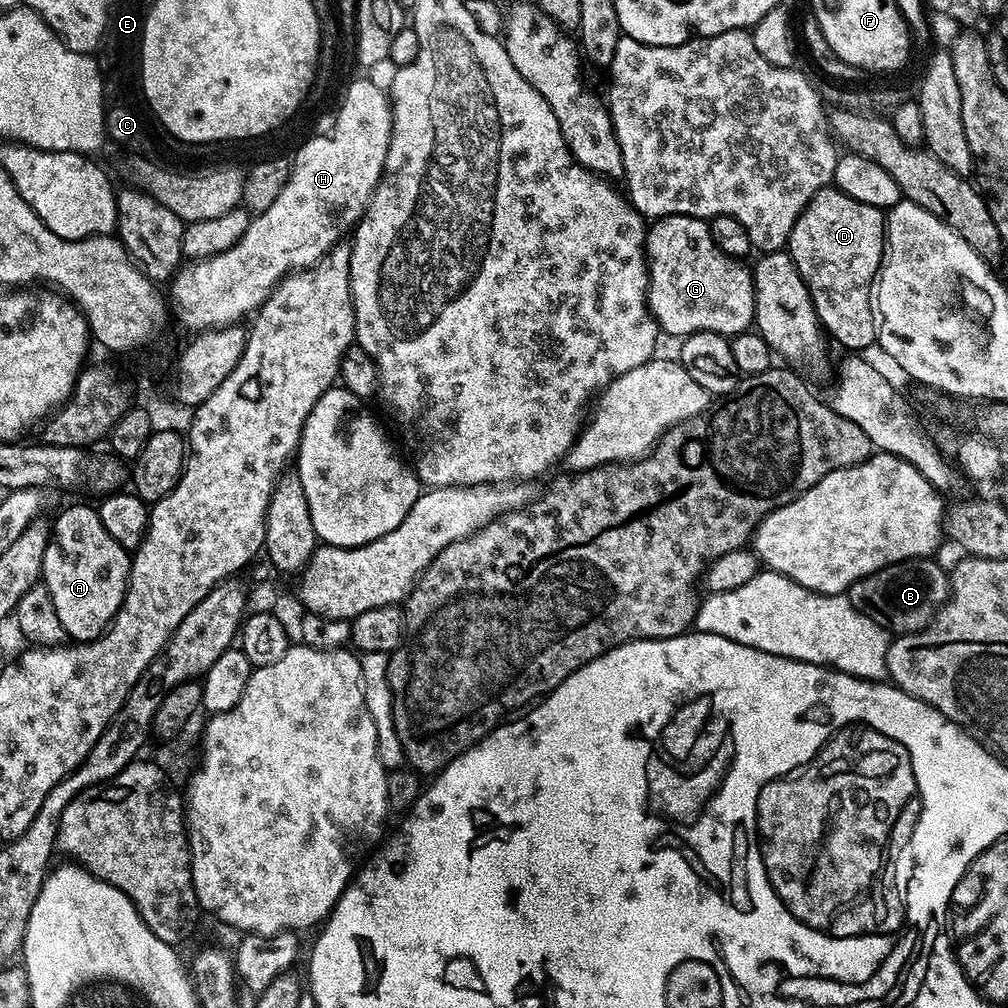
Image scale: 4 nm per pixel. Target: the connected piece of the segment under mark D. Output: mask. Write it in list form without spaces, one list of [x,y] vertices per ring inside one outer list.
[[[835,186],[823,188],[802,210],[794,230],[790,234],[786,251],[796,263],[796,268],[808,287],[808,293],[816,307],[816,313],[827,335],[832,336],[848,350],[862,350],[877,343],[878,317],[874,311],[874,285],[886,255],[886,216],[866,202],[858,202]]]

